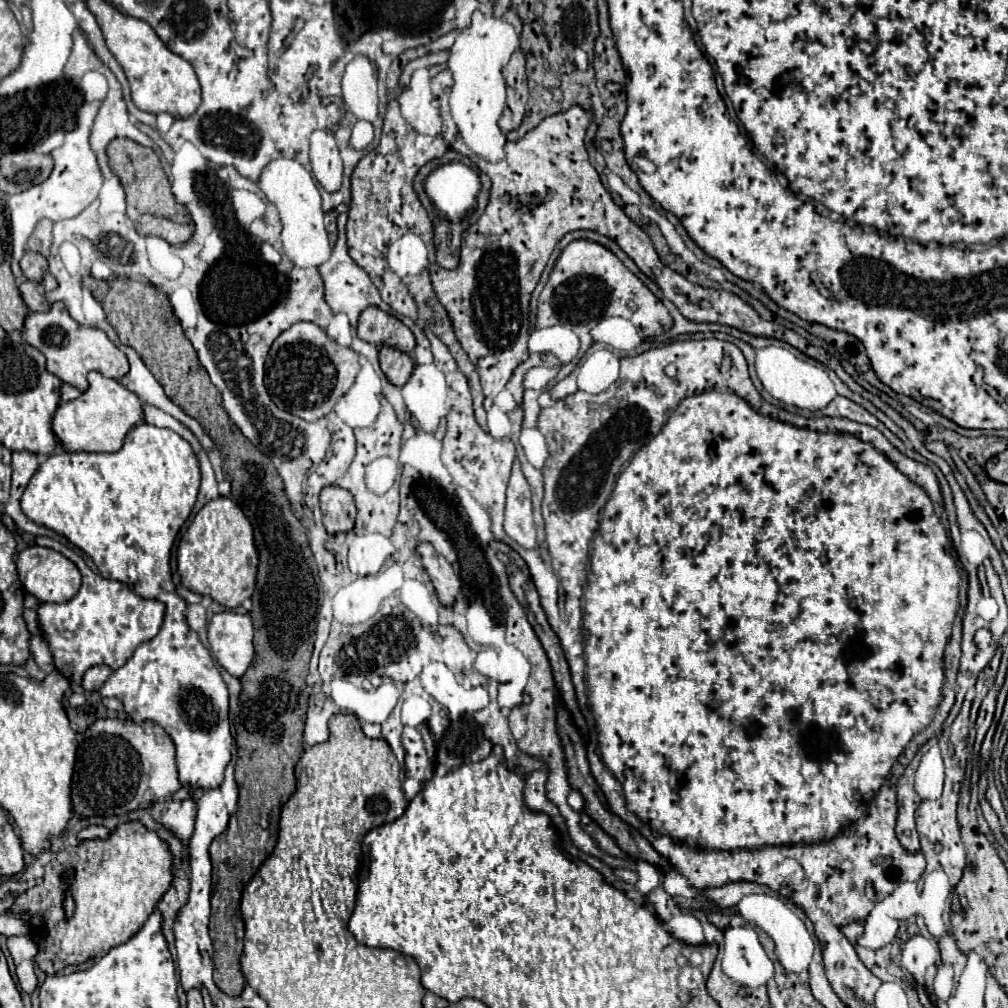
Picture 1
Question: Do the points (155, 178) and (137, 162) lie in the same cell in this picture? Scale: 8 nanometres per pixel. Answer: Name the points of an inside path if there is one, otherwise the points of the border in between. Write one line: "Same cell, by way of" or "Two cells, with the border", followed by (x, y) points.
Same cell, by way of (146, 172)

